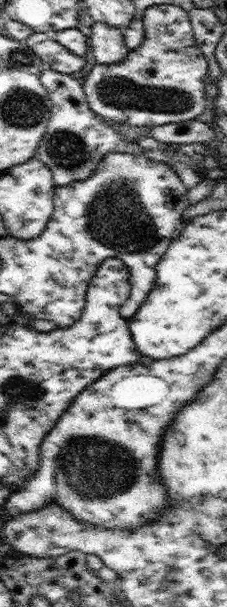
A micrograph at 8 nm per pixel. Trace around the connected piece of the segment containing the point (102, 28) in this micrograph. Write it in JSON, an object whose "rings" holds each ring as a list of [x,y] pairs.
{"rings":[[[94,23],[92,29],[92,55],[97,63],[112,65],[120,63],[128,51],[131,49],[126,46],[123,30],[106,25],[106,23]]]}

